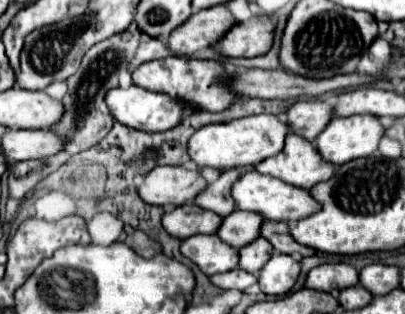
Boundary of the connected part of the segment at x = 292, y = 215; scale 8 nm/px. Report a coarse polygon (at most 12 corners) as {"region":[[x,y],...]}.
{"region":[[246,172],[232,186],[240,210],[298,222],[322,206],[308,190]]}

